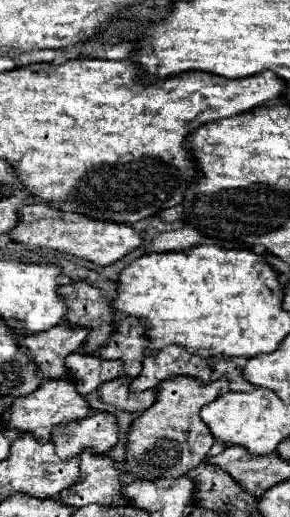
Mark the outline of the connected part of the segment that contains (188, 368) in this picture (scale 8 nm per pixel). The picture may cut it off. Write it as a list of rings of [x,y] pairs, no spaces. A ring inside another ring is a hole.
[[[165,347],[157,353],[153,353],[151,357],[147,357],[149,363],[155,363],[155,377],[159,381],[177,377],[177,375],[185,375],[185,377],[193,377],[201,383],[209,383],[211,381],[211,367],[207,365],[207,359],[189,353],[183,347]]]

